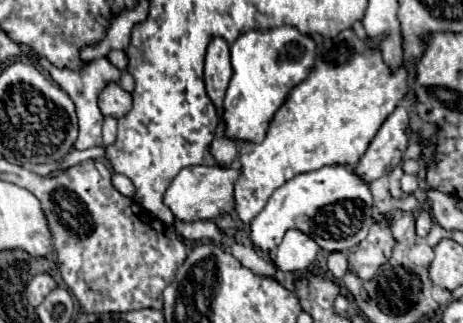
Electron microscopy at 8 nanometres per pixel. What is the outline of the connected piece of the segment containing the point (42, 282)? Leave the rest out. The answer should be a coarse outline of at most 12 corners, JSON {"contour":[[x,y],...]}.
{"contour":[[36,275],[26,287],[28,303],[40,305],[54,287],[50,275]]}

